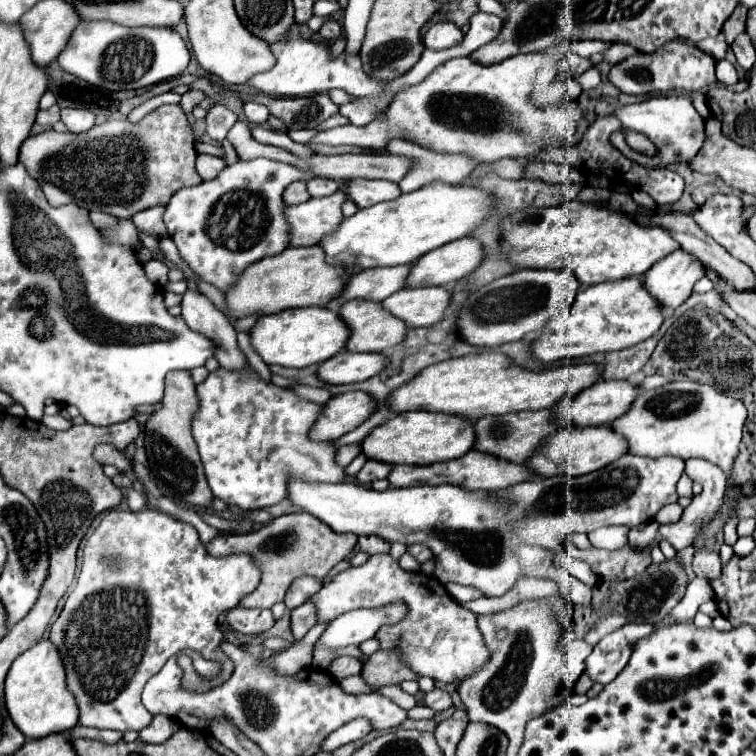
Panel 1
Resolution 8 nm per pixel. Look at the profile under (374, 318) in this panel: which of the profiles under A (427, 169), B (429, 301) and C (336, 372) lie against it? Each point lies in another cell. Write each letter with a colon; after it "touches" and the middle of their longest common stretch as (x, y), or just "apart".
A: apart
B: touches (394, 315)
C: touches (365, 351)

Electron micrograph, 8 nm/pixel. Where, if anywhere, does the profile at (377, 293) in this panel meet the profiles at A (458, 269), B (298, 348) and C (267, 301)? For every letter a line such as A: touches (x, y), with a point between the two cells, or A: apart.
A: touches (408, 275)
B: touches (332, 309)
C: touches (340, 291)

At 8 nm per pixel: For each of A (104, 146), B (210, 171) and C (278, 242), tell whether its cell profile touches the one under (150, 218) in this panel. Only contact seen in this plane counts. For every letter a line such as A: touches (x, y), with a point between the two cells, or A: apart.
A: touches (148, 207)
B: apart
C: touches (164, 222)

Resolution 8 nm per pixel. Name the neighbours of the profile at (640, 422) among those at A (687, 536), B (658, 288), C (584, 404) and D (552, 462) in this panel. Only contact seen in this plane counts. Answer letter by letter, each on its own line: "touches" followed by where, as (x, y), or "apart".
A: touches (710, 462)
B: apart
C: touches (629, 408)
D: touches (622, 436)

